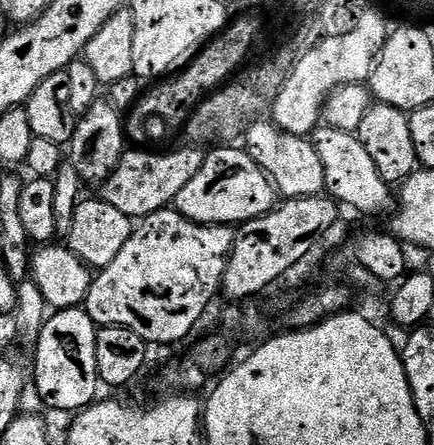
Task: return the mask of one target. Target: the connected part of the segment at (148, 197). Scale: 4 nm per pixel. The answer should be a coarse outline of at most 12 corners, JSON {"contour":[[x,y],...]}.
{"contour":[[198,147],[122,154],[101,200],[132,219],[167,208],[206,162]]}

